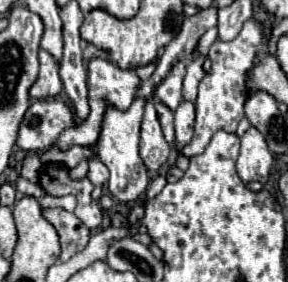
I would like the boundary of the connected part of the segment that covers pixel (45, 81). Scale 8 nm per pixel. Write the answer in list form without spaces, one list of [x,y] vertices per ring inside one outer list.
[[[41,50],[39,52],[39,60],[41,60],[41,72],[39,72],[39,80],[31,86],[31,98],[53,98],[63,90],[61,78],[59,78],[59,66],[53,60],[53,56],[49,56],[49,52]]]

